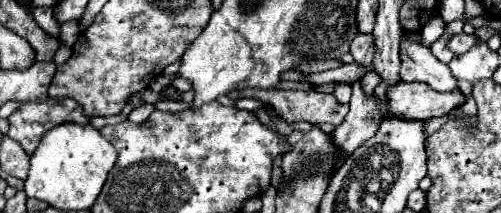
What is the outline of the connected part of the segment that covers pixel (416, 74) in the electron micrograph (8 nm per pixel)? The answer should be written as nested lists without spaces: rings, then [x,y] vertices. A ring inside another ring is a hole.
[[[402,38],[400,42],[400,78],[406,82],[424,82],[436,92],[454,92],[458,90],[458,80],[452,76],[450,68],[442,64],[428,46],[418,42],[408,42]]]

